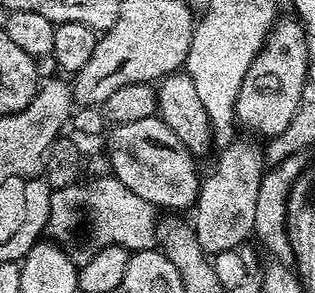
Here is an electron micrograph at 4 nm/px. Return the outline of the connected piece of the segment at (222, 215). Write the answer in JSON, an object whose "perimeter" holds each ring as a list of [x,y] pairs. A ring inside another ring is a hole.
{"perimeter":[[[231,143],[219,155],[215,172],[199,185],[199,197],[193,204],[195,236],[208,257],[225,250],[242,248],[243,239],[251,239],[256,216],[258,189],[265,174],[264,152],[251,143]]]}

